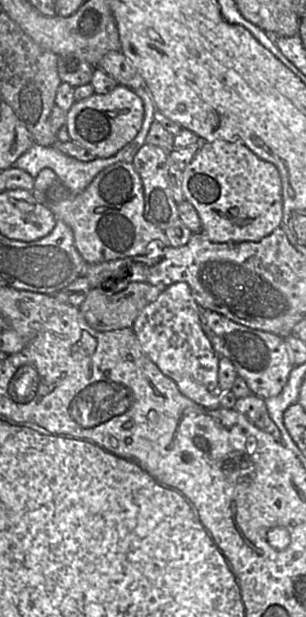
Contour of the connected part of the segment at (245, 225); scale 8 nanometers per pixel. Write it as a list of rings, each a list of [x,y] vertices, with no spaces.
[[[241,141],[201,142],[201,147],[183,171],[185,200],[196,209],[202,232],[213,243],[259,242],[281,226],[283,218],[282,182],[278,169],[260,159]]]

